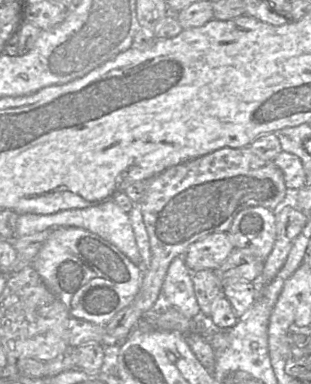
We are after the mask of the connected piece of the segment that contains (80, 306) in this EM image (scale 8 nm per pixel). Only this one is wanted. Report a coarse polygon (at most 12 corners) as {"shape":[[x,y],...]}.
{"shape":[[58,227],[32,266],[71,317],[105,326],[143,270]]}

